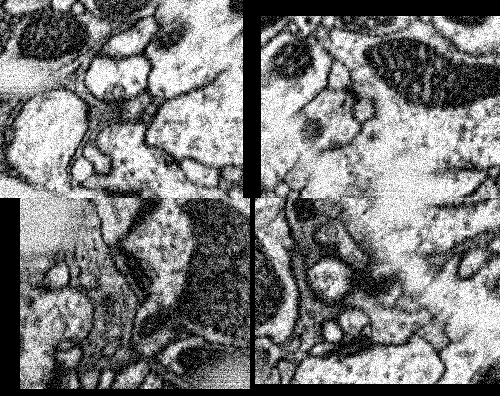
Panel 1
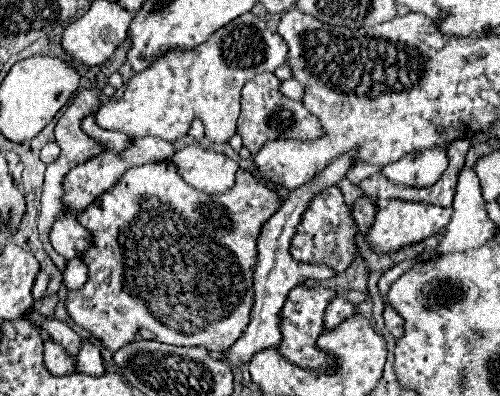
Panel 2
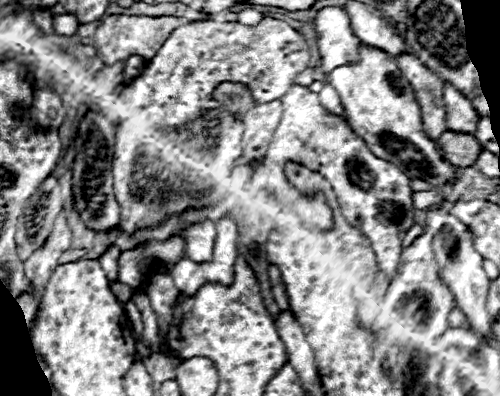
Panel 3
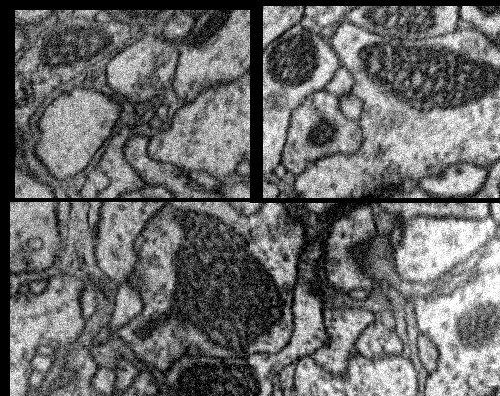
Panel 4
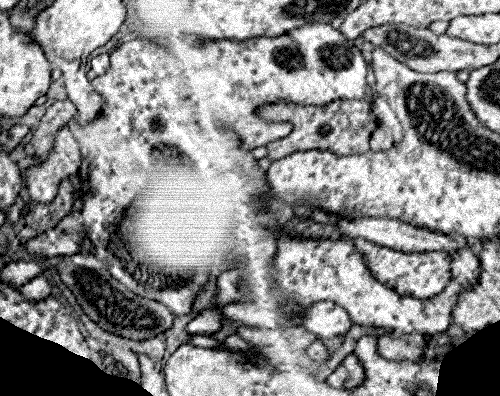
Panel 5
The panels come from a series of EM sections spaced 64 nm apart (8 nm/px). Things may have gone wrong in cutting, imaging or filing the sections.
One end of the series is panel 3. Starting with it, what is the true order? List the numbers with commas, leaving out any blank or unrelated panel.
3, 5, 1, 4, 2

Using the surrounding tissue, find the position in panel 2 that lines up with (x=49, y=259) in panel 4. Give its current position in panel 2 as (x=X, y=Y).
(x=0, y=229)

